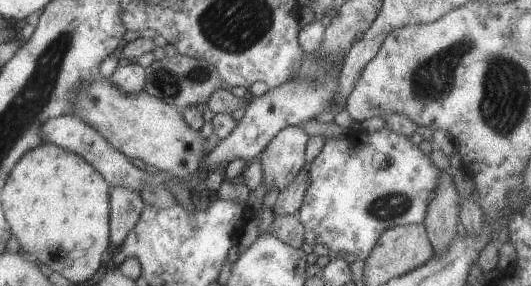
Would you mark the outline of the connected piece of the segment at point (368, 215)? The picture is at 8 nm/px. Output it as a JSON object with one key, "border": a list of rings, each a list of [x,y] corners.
{"border":[[[386,128],[373,133],[361,130],[357,135],[326,139],[319,155],[307,169],[307,187],[296,212],[299,223],[303,225],[304,242],[312,247],[325,245],[329,252],[342,256],[353,254],[357,260],[364,261],[385,229],[423,223],[439,173],[428,155],[423,155],[409,138]]]}

